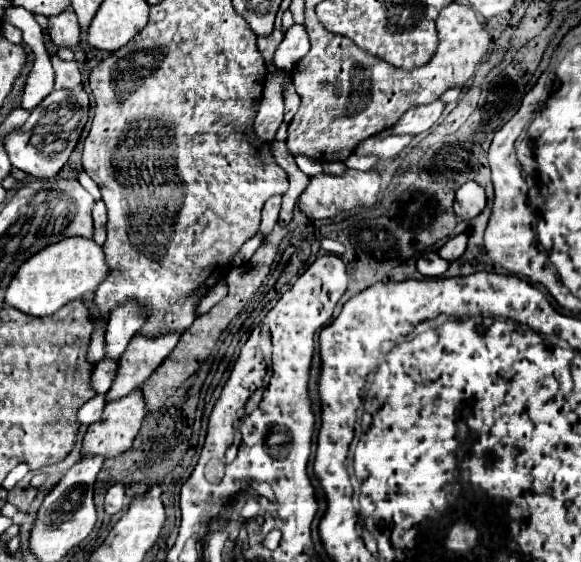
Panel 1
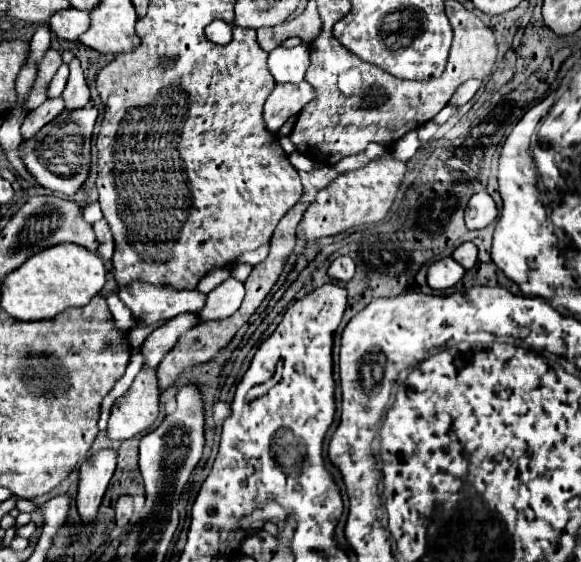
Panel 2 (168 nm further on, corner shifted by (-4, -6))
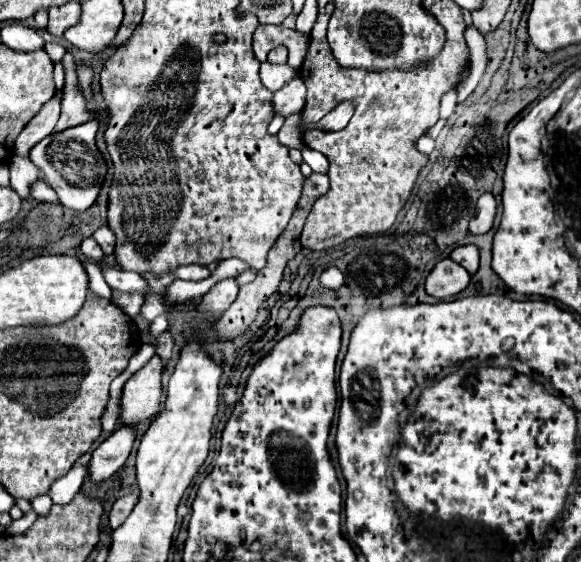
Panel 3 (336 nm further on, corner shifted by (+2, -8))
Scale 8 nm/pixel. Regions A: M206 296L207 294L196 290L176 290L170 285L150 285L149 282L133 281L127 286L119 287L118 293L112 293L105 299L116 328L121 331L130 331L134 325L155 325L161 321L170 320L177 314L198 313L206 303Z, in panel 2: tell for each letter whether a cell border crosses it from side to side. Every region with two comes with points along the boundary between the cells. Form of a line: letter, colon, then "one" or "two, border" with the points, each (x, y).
A: two, border (117, 293), (122, 304), (132, 314), (135, 324)

